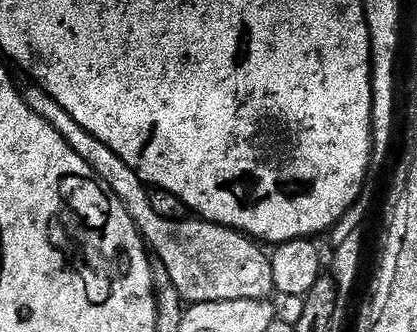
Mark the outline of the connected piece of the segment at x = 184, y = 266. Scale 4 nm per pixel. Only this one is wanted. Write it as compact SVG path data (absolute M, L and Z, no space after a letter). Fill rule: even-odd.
M40 90L36 99L32 98L30 103L33 109L48 118L63 134L64 141L84 157L120 195L149 249L153 253L160 252L162 266L167 269L173 286L189 305L227 300L268 300L276 292L269 253L264 253L260 249L263 247L255 239L234 228L226 228L203 218L167 220L152 206L152 198L148 195L149 187L136 169L106 142L99 140L76 117L71 116L47 91Z

